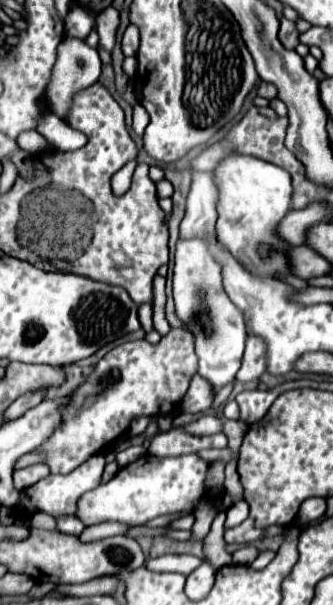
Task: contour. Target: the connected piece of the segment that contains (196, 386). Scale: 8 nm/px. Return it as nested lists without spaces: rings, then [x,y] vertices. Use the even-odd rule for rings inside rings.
[[[196,374],[190,382],[186,396],[182,398],[182,410],[188,414],[196,414],[206,412],[210,406],[212,406],[212,390],[208,390],[208,382],[204,382],[204,378]]]

